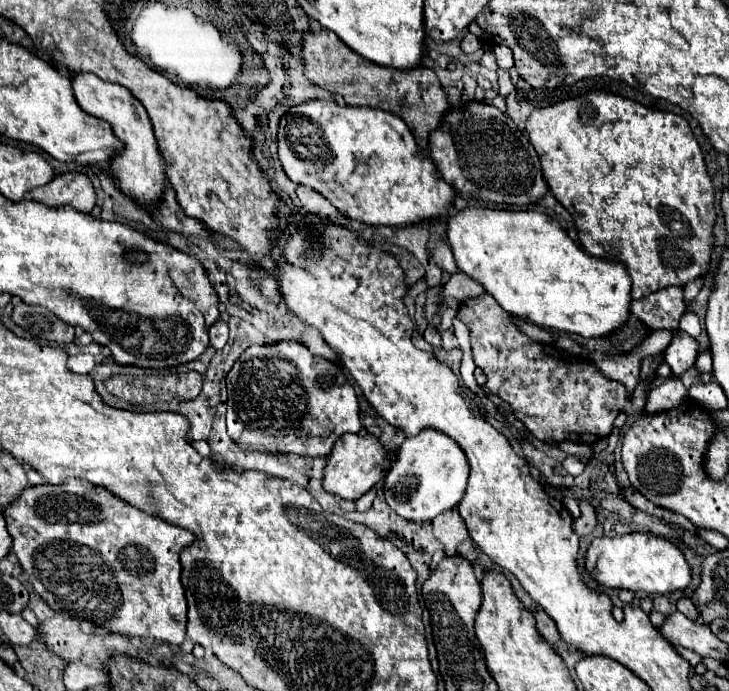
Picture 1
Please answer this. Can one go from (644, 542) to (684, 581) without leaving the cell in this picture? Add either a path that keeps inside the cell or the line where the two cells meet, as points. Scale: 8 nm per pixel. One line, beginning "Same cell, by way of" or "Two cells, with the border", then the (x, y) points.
Same cell, by way of (655, 566), (666, 568)

